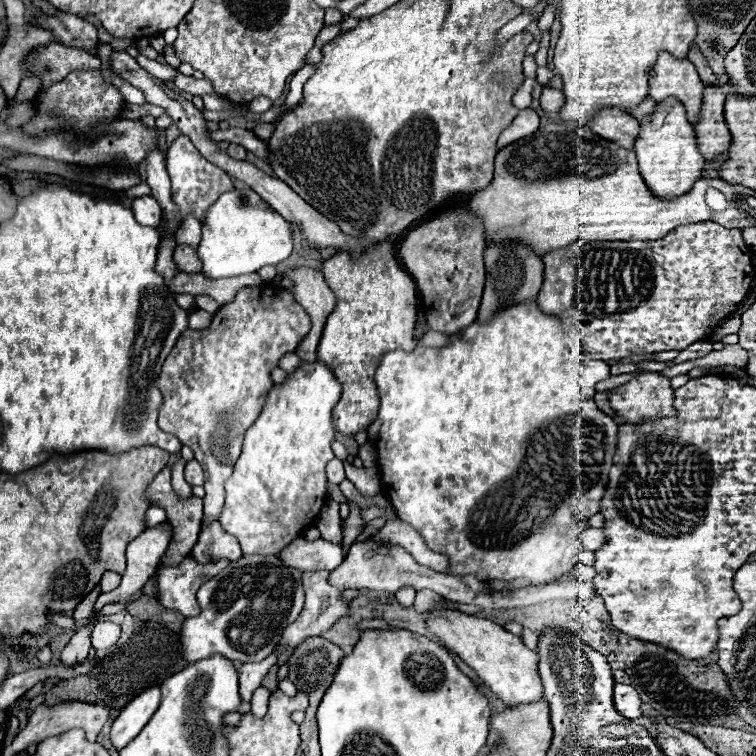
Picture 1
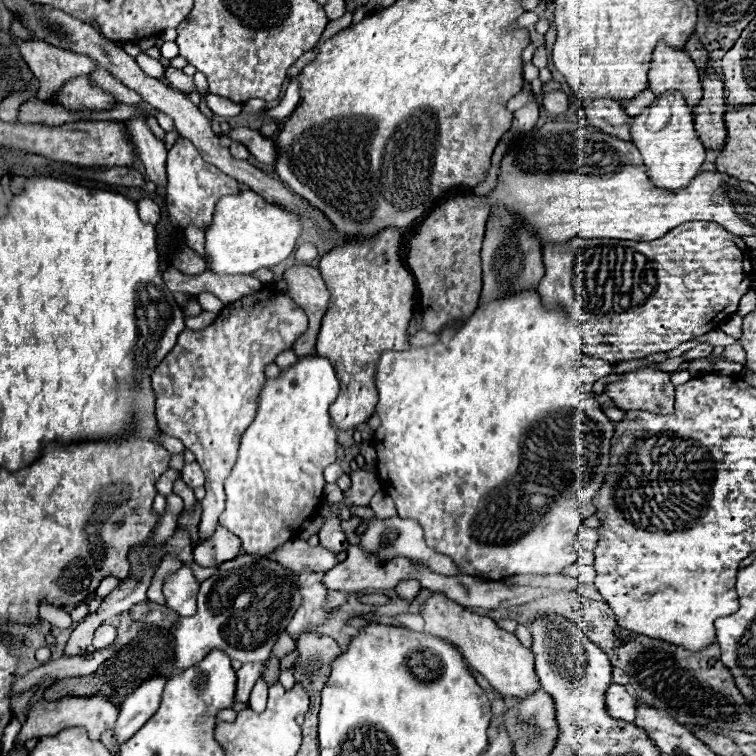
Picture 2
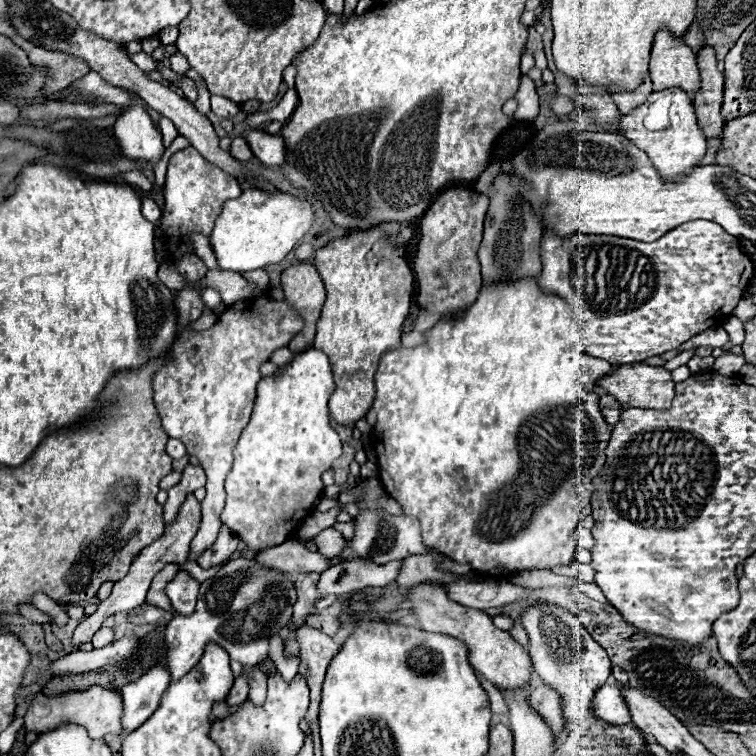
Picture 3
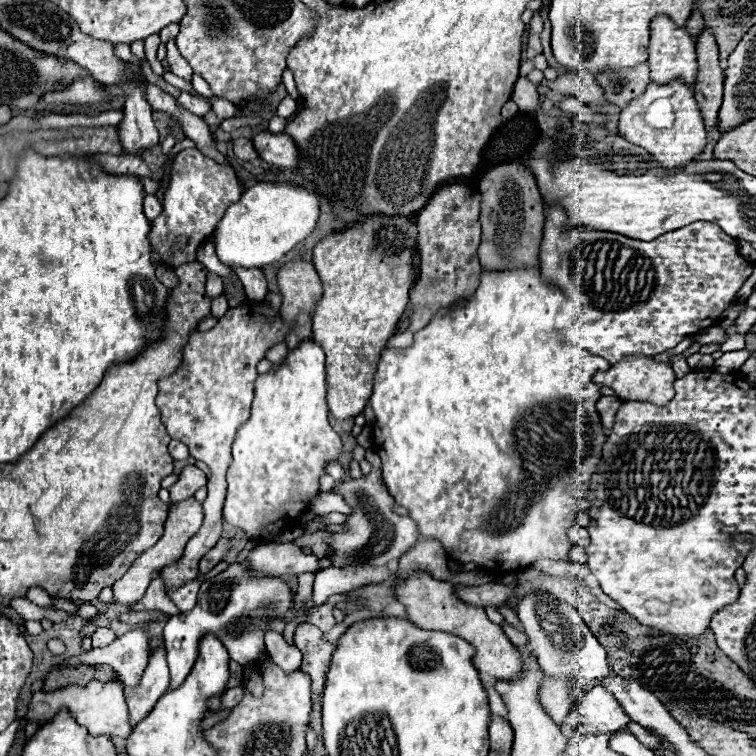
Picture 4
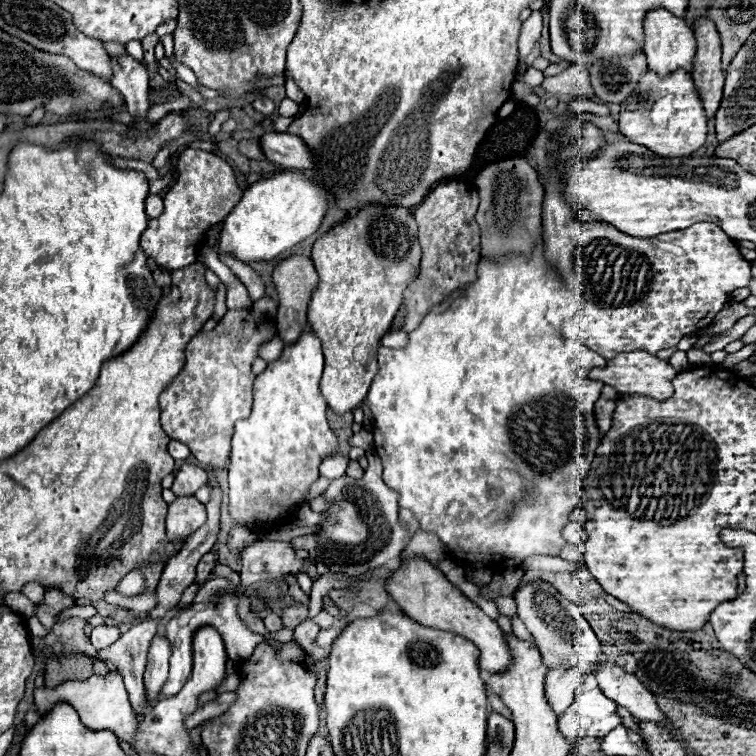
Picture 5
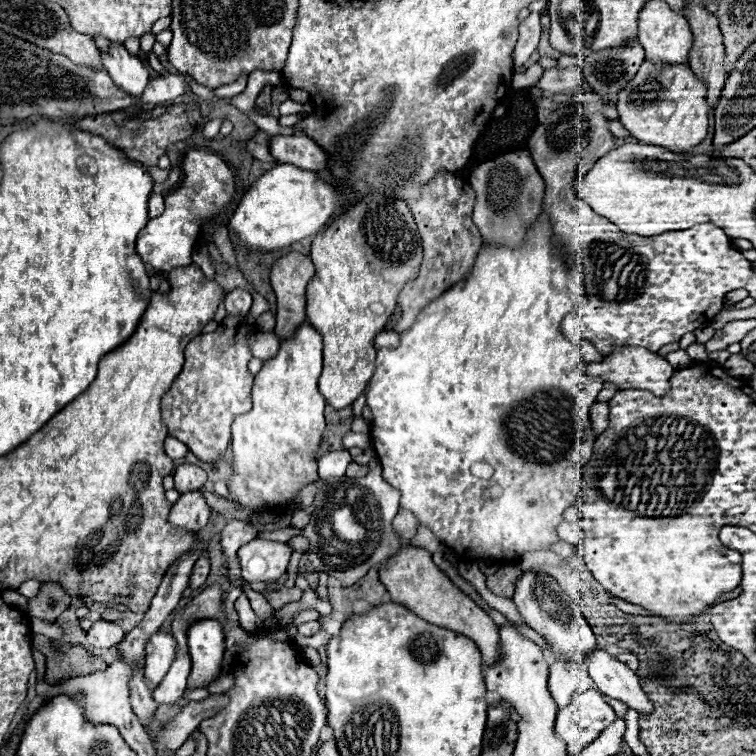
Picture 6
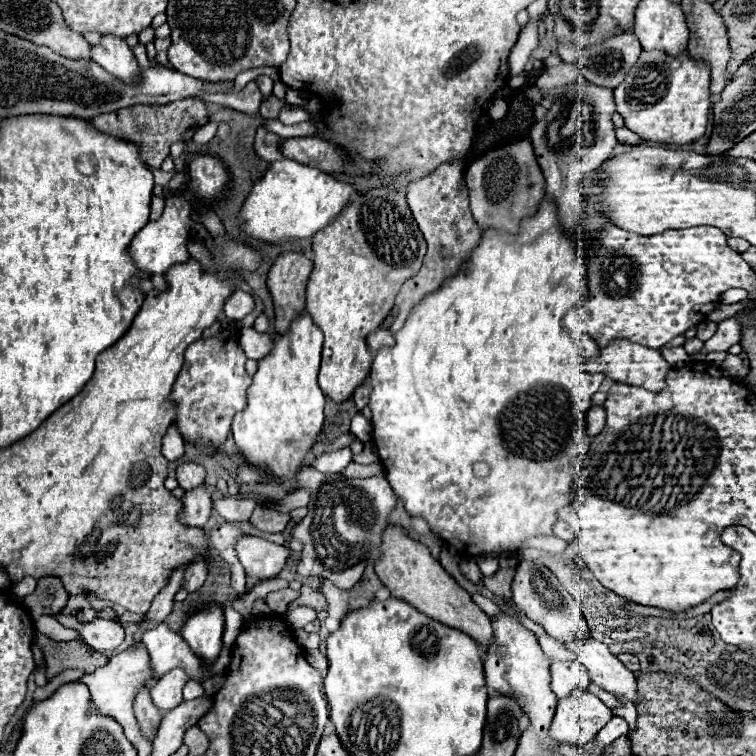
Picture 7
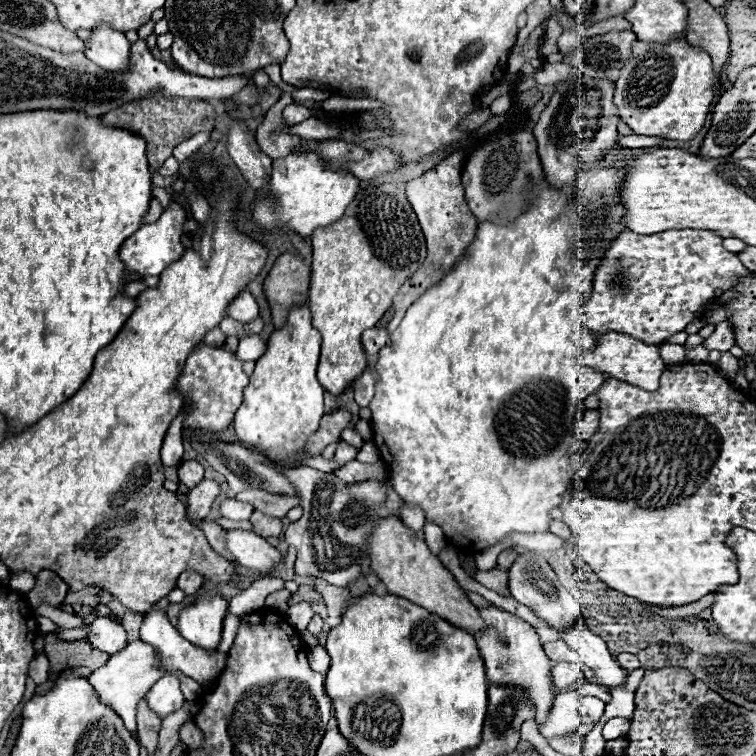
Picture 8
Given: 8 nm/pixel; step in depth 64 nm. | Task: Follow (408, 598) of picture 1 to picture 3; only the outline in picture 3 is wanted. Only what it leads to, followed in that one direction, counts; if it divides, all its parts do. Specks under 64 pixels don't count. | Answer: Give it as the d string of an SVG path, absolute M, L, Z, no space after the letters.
M430 550L430 554L426 554L426 556L422 554L422 556L404 558L404 568L402 568L404 572L400 572L400 578L396 580L398 588L408 592L410 588L422 584L428 578L438 578L438 580L454 580L454 578L458 578L458 576L452 576L452 574L440 572L436 568L434 558L442 558L442 554L436 552L436 550Z

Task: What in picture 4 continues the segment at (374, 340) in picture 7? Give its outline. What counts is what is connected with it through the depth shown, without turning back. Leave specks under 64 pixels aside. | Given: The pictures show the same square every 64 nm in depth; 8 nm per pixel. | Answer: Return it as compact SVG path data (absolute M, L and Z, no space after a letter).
M406 330L406 332L402 332L402 334L392 336L392 338L388 340L388 346L390 346L390 348L408 348L412 342L414 342L414 334Z

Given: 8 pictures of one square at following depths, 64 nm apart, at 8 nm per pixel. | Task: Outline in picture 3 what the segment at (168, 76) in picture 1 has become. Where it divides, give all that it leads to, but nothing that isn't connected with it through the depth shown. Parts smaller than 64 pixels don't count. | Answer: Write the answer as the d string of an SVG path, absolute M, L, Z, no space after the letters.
M146 52L128 54L128 56L132 58L132 62L134 62L140 70L144 70L144 72L156 72L156 68L158 68L158 62L156 62L152 56L148 56Z

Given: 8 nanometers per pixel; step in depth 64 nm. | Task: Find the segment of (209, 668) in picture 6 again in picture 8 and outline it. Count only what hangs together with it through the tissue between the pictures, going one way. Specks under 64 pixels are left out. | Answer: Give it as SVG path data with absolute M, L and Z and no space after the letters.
M206 592L192 606L182 610L178 630L194 646L206 652L216 652L226 610L228 602L222 596L216 592Z

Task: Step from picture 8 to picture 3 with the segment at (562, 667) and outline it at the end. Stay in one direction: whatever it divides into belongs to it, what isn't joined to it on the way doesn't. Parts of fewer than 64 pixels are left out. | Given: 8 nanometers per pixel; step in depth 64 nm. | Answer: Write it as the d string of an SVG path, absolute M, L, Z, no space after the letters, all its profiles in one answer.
M548 686L534 688L528 696L528 706L544 718L544 722L550 726L554 736L558 736L564 730L562 704L560 704L560 696L556 694L556 690L552 692L552 688Z

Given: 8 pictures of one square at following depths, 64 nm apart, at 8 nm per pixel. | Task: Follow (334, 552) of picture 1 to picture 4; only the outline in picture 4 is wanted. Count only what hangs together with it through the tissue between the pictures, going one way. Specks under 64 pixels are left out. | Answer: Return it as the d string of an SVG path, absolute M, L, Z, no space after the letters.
M292 542L286 544L258 544L248 556L248 566L258 576L282 576L282 574L302 574L318 572L320 560L314 554L304 554Z

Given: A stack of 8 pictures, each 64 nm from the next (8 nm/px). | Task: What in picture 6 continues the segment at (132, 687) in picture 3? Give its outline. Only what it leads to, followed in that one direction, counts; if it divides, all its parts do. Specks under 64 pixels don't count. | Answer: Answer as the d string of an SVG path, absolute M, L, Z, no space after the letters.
M156 632L148 640L144 676L146 676L146 682L152 690L160 684L160 680L164 680L168 668L174 662L174 656L176 656L176 640L172 638L172 634Z

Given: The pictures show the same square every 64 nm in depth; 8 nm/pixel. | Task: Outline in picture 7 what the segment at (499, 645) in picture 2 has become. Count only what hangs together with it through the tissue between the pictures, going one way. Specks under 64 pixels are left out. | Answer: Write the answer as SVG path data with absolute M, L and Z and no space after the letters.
M388 526L382 540L382 556L376 560L376 574L382 584L392 592L394 598L404 600L418 608L428 618L466 632L474 638L482 650L486 650L494 640L494 630L490 618L472 602L470 594L456 584L456 580L432 558L430 550L418 540L408 538L408 534L398 526Z

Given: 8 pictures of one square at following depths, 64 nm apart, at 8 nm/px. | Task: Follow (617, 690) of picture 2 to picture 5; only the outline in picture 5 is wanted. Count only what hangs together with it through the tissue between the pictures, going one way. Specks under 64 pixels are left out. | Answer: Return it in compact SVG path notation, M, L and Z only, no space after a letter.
M600 688L578 694L572 706L558 720L558 728L570 744L584 736L606 736L620 724L622 718L618 716L618 704L608 700Z

